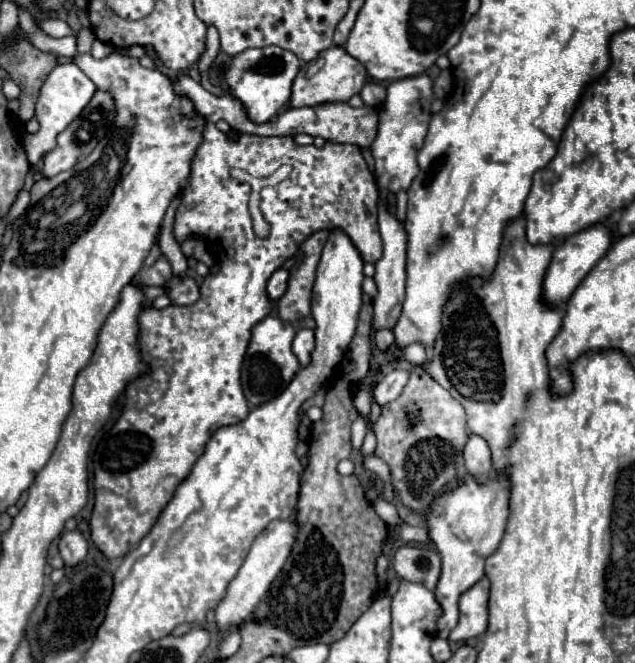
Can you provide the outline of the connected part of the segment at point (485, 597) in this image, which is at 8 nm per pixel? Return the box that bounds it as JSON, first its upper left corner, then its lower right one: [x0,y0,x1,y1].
[451,578,489,642]

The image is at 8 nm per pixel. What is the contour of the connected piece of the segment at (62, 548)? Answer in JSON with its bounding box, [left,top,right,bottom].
[59,530,87,568]

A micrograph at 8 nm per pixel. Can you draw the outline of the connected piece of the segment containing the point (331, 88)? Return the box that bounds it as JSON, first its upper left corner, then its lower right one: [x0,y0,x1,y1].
[287,46,367,108]

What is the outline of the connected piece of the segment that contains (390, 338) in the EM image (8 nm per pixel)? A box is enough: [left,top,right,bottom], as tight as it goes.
[375,328,395,350]

